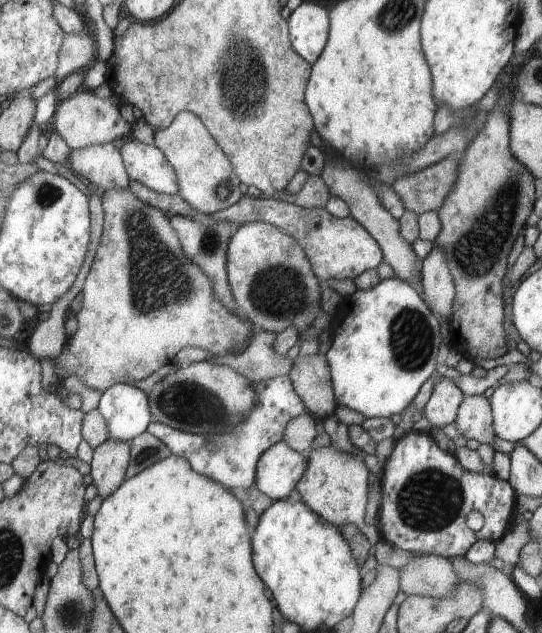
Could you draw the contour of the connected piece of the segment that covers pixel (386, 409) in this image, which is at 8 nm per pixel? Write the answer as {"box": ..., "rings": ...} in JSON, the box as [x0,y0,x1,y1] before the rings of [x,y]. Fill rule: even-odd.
{"box":[325,278,442,417],"rings":[[[388,278],[380,280],[376,287],[356,290],[355,293],[349,295],[347,298],[349,311],[348,315],[334,327],[334,342],[330,349],[325,353],[325,358],[329,363],[331,371],[331,380],[333,385],[333,392],[335,393],[336,405],[346,405],[354,411],[359,411],[364,417],[392,417],[392,415],[399,413],[404,415],[404,411],[408,409],[412,400],[418,395],[420,388],[428,381],[428,377],[432,377],[436,365],[438,365],[438,349],[442,344],[442,335],[440,335],[440,321],[436,319],[436,315],[428,309],[428,304],[422,301],[422,297],[418,295],[418,291],[412,287],[407,281],[400,278]]]}

